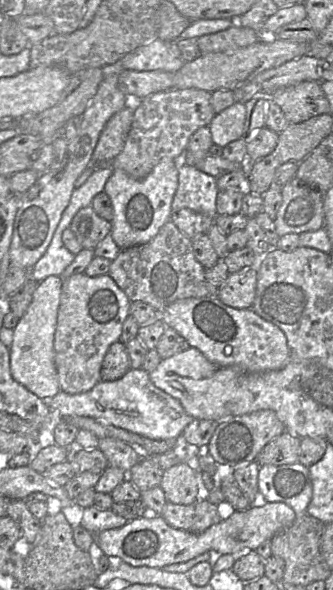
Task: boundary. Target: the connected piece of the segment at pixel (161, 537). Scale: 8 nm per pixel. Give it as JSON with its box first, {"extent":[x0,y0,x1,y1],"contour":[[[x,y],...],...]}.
{"extent":[95,502,297,568],"contour":[[[258,502],[246,510],[231,510],[229,516],[221,522],[213,525],[202,533],[192,533],[171,527],[161,516],[150,515],[128,521],[123,527],[102,531],[95,535],[96,549],[106,556],[121,558],[132,566],[148,566],[162,568],[165,565],[187,562],[206,552],[221,554],[241,554],[245,551],[253,551],[265,541],[270,541],[277,533],[293,524],[297,519],[294,510],[282,502]]]}

